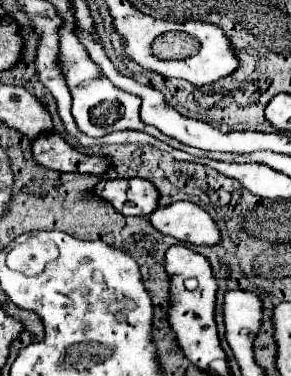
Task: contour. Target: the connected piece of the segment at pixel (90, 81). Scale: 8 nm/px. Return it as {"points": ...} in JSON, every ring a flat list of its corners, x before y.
{"points":[[62,30,62,40,60,40,60,62,64,66,64,74,66,74,66,82,70,88,70,94,74,98,72,104,72,116,78,124,78,128,92,136,92,138,100,138,106,136,110,132,116,130,142,130,150,136,156,136,158,130,154,126,148,126,140,120,140,96,136,94,128,94,126,90,112,86,112,82,102,74,100,66,90,58,86,46,78,40,76,34,66,34]]}

